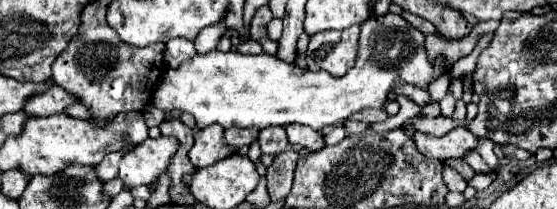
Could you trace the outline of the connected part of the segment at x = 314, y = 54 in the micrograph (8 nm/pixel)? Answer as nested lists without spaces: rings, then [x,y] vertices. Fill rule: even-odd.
[[[359,26],[345,32],[317,32],[309,38],[307,68],[327,70],[333,76],[343,76],[357,56]]]

